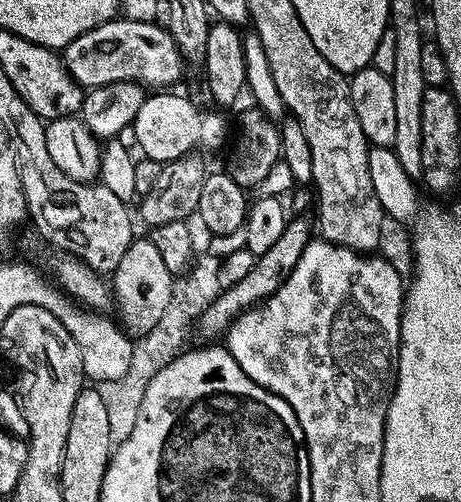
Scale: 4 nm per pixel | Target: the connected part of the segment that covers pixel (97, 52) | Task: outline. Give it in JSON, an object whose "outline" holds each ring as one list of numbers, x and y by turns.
{"outline":[[117,17,74,41,62,52,65,67,75,83,85,89,139,83,145,89,172,89,184,75,184,55,178,49,167,26,139,23,127,17]]}

